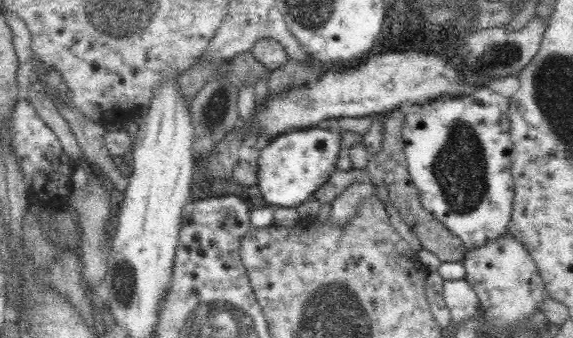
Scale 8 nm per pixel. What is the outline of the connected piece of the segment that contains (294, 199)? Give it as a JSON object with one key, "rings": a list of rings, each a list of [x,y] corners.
{"rings":[[[314,126],[279,134],[259,153],[257,188],[265,195],[265,201],[273,205],[281,207],[301,205],[304,201],[312,199],[314,192],[329,181],[331,174],[337,170],[339,151],[340,131]]]}

